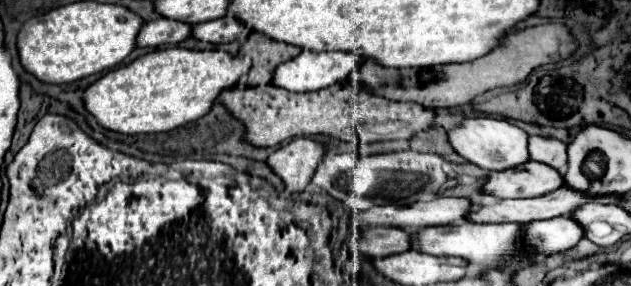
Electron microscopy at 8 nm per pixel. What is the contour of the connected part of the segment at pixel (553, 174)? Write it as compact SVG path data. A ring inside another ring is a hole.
M529 160L503 172L487 174L481 192L495 198L533 198L549 194L561 186L563 178L557 170Z

